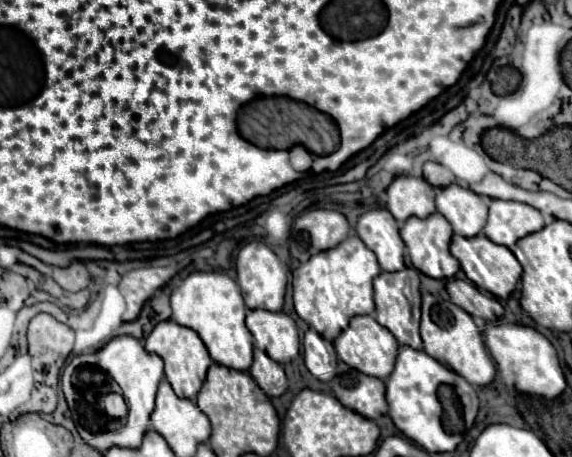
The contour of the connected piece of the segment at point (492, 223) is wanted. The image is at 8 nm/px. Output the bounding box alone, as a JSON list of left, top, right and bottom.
[483,199,543,247]

